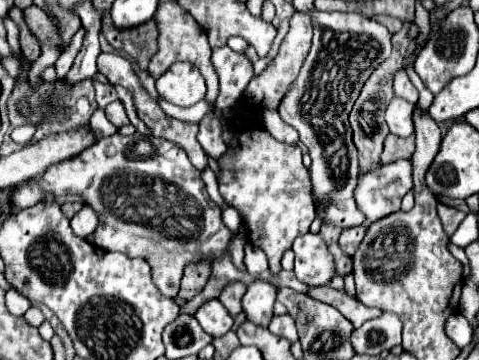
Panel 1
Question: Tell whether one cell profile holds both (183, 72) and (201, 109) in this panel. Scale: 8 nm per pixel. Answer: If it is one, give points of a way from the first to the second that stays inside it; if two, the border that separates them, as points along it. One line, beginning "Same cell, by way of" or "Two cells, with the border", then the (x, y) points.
Two cells, with the border (158, 95), (161, 95), (171, 104), (180, 107), (193, 107), (200, 103), (200, 101), (204, 101)

